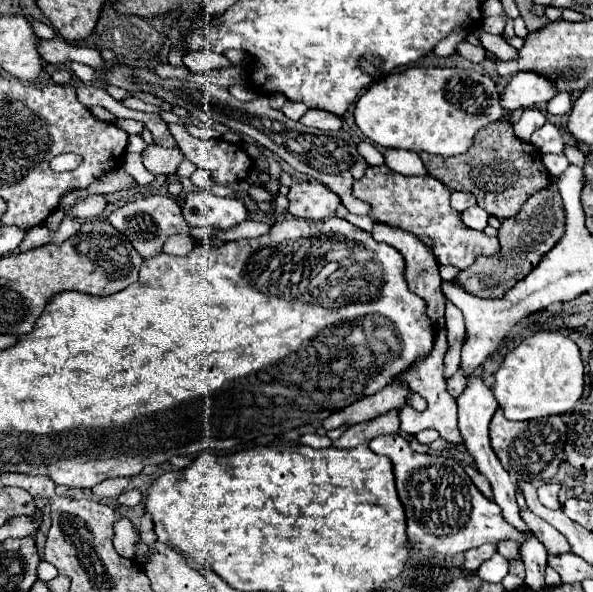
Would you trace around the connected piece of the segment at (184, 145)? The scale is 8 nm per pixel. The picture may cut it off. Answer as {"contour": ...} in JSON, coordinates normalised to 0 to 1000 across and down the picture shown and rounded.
{"contour":[[[285,209],[285,223],[295,233],[298,247],[305,250],[305,257],[312,260],[315,270],[322,270],[332,284],[342,284],[342,287],[356,291],[356,297],[363,304],[363,314],[356,318],[356,328],[400,334],[400,324],[390,318],[390,311],[396,311],[400,304],[413,304],[420,297],[420,291],[423,291],[423,280],[427,280],[427,270],[420,267],[420,260],[406,247],[379,240],[373,233],[359,233],[359,236],[329,233],[329,230],[315,226],[312,213],[302,213],[302,209]]]}

